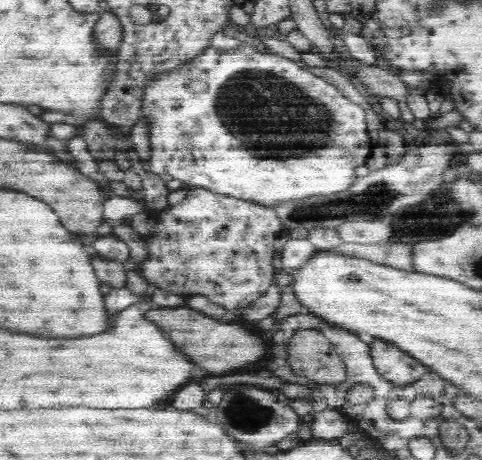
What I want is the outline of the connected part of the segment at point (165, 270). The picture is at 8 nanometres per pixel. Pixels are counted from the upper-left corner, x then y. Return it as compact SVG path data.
M192 187L180 204L146 211L143 217L149 215L156 218L156 222L150 224L150 236L143 238L146 254L138 263L137 270L150 289L158 288L160 292L172 292L184 298L204 297L234 312L262 296L274 284L274 242L285 231L276 213L267 207L202 187Z

